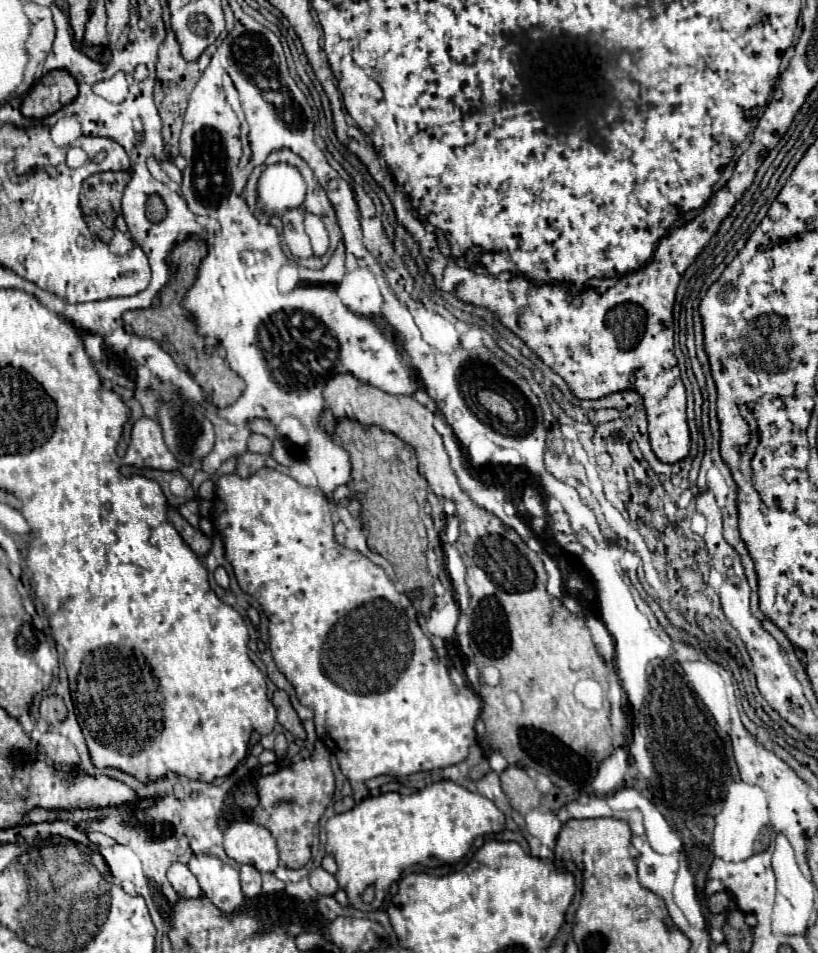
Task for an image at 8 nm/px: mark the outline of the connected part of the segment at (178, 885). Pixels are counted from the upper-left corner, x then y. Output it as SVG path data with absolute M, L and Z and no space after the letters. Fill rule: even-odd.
M173 863L167 871L167 879L181 897L199 897L201 895L201 887L185 863Z

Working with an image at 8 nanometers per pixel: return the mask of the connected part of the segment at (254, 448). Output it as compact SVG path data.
M251 433L247 445L249 445L251 453L259 453L259 455L269 455L273 449L271 439L267 439L265 435L257 435L257 433Z

